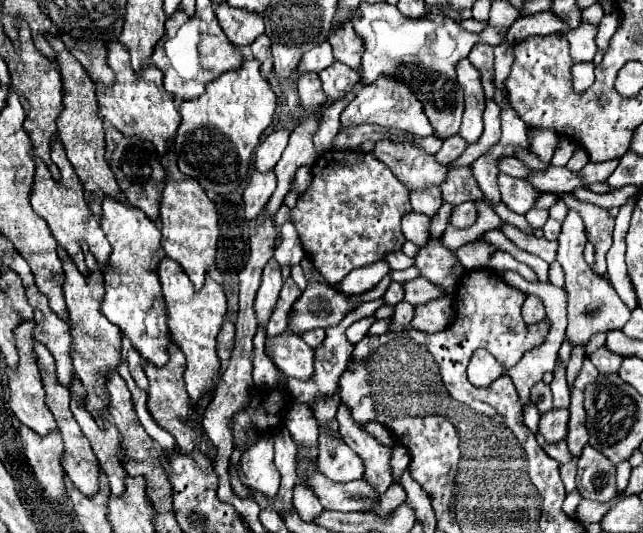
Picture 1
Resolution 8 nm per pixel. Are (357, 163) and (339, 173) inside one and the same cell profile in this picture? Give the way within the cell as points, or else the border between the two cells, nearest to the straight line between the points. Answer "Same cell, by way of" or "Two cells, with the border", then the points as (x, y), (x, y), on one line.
Same cell, by way of (354, 177)

